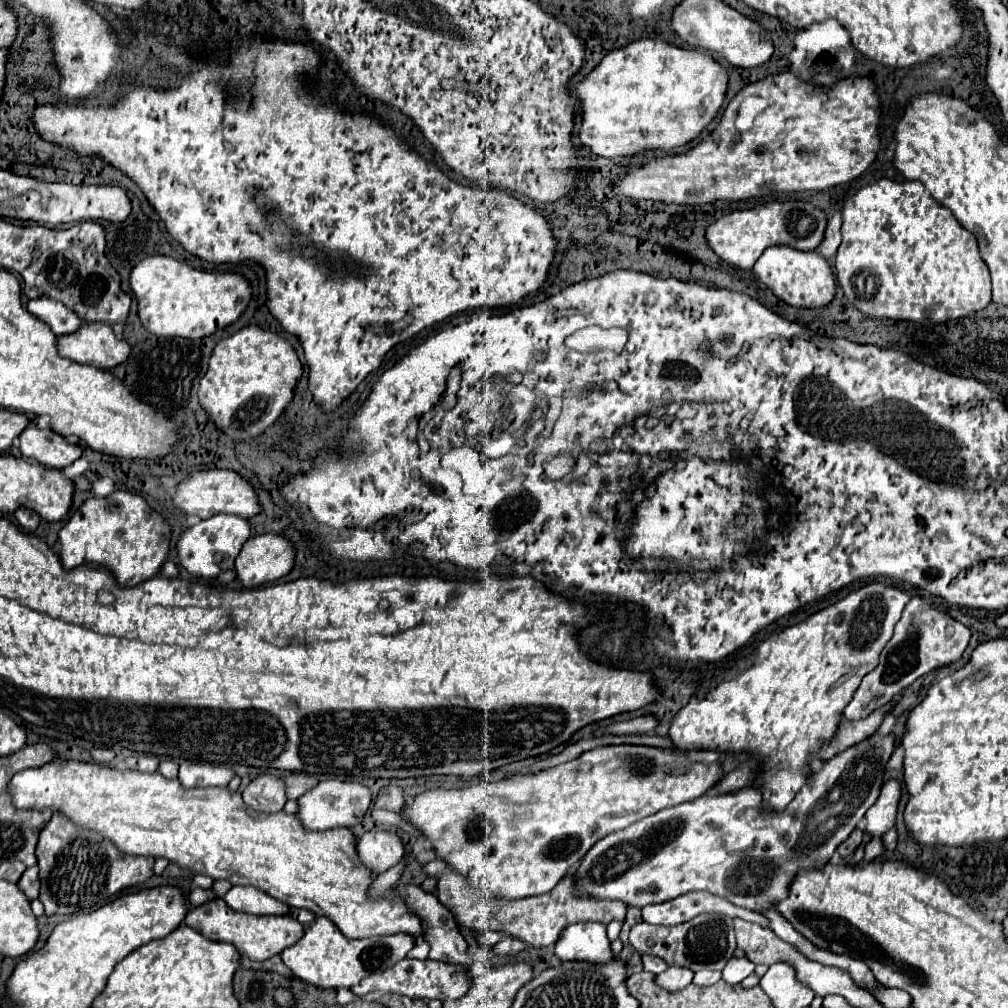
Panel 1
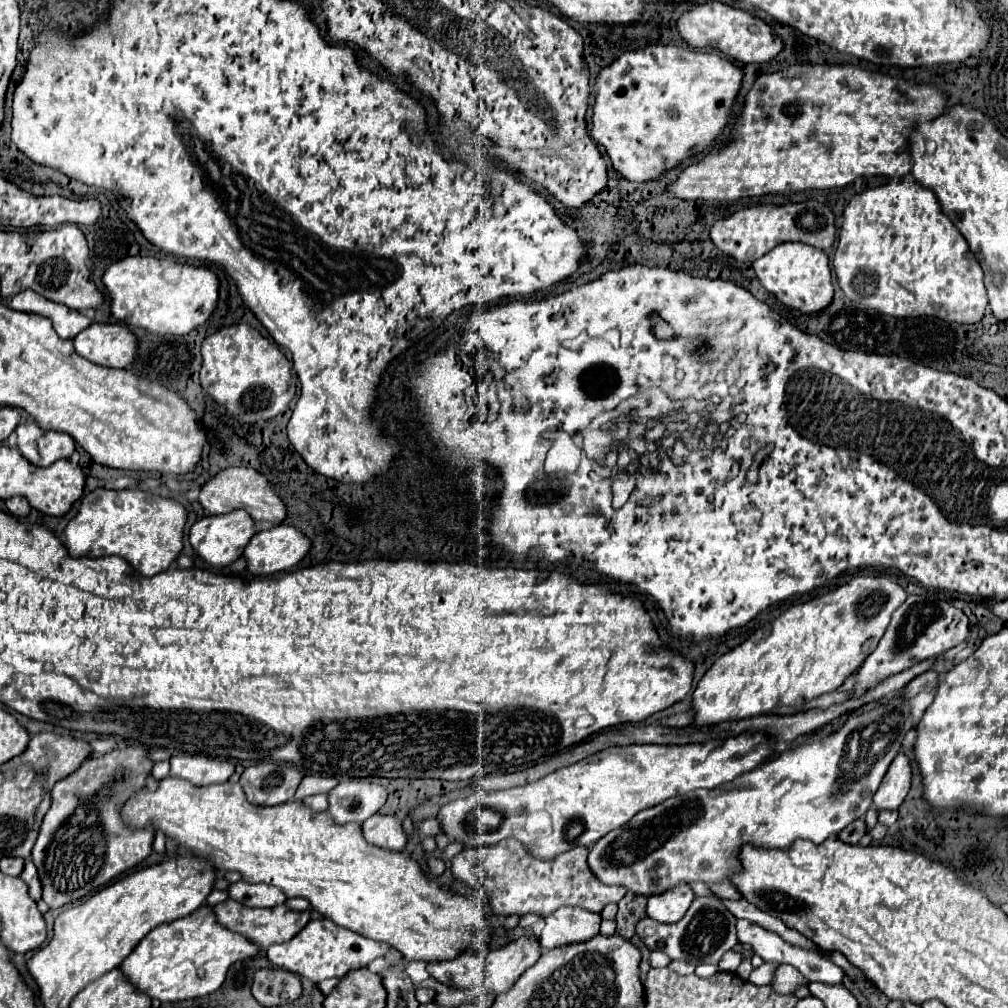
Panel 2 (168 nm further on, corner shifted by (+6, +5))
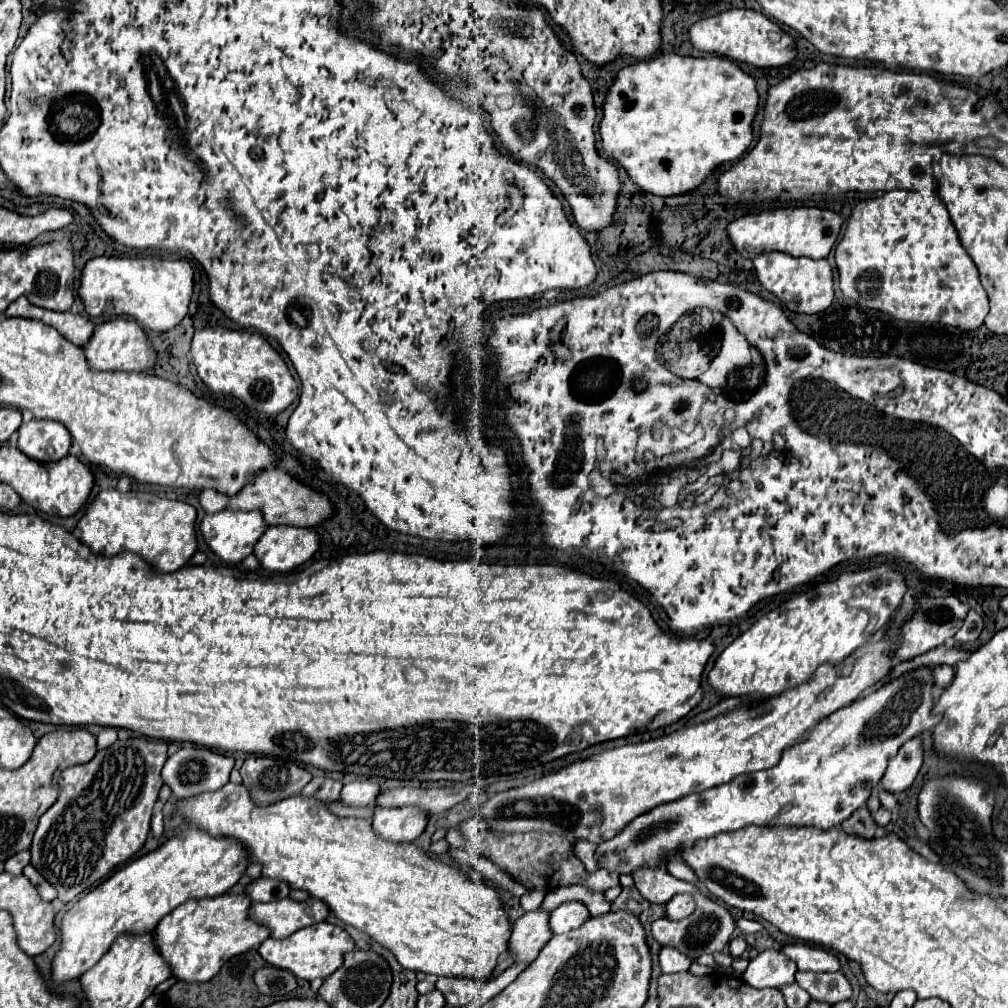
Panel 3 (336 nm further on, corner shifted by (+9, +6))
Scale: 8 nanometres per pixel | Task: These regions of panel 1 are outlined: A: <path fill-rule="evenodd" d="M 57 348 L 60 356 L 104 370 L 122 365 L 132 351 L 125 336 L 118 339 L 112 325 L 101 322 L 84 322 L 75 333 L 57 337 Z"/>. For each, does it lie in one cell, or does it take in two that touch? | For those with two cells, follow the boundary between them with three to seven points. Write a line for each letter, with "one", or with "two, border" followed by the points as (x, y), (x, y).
A: one

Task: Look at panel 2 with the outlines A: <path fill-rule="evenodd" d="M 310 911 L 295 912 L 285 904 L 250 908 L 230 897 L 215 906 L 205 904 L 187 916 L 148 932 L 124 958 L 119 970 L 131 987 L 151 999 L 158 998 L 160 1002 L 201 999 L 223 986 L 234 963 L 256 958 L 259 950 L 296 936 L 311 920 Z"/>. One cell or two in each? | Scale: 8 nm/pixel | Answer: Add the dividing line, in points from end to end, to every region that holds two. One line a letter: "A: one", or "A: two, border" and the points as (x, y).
A: two, border (211, 906), (211, 912), (224, 927), (241, 933), (259, 949)

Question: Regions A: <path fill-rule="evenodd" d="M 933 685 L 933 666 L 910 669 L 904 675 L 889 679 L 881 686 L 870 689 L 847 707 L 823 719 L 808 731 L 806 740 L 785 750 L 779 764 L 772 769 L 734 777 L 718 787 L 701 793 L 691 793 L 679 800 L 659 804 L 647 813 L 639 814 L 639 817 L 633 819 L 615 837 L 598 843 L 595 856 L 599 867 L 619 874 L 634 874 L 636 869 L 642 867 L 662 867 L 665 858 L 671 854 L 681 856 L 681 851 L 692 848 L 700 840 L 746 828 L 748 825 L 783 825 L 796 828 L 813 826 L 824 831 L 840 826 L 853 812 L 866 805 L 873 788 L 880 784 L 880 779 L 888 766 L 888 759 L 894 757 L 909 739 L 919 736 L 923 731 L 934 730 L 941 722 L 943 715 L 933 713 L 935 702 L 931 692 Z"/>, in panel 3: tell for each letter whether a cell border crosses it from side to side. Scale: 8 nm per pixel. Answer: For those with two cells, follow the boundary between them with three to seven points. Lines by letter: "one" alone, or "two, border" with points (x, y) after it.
A: one

